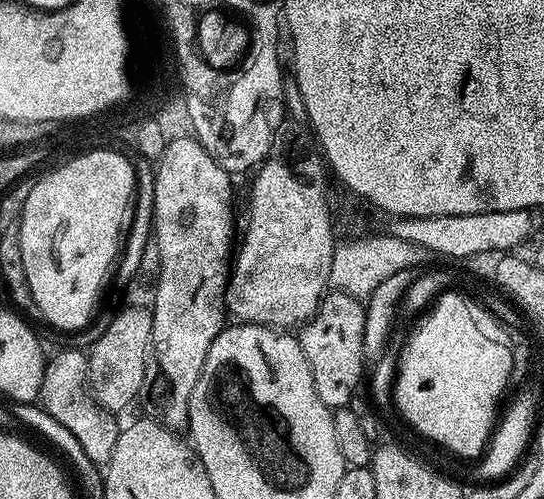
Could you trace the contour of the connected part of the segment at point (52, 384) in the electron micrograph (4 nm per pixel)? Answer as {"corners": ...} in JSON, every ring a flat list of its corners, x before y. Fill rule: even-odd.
{"corners":[[62,350,46,363,40,405,80,440,80,445,90,460,95,464,106,464,112,456,112,448,116,448,120,422,114,419,117,417,111,411,105,410,94,401,91,391,86,387,87,382,87,355,83,351,81,354,78,350]]}

